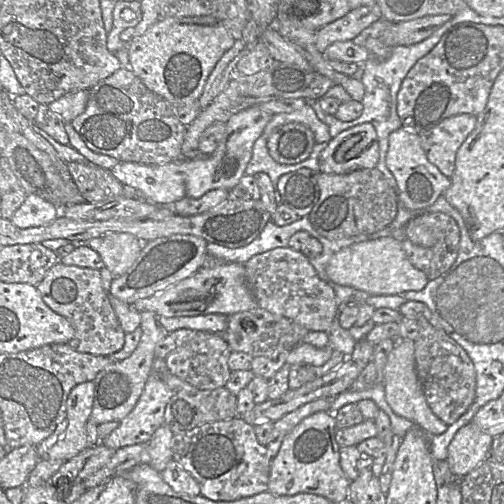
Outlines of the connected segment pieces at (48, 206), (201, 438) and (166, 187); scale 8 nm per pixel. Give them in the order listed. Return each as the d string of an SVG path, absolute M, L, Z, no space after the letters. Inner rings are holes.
M27 194L23 204L9 219L20 228L46 225L60 215L60 209L55 204L37 194Z
M240 417L176 432L173 459L199 482L200 495L212 501L234 501L268 491L272 458L258 442L254 427Z
M257 105L233 114L225 123L225 132L220 143L210 155L159 165L119 162L110 171L123 185L136 189L146 200L159 206L172 206L175 201L185 197L199 198L213 189L231 190L245 174L252 156L253 144L272 115Z

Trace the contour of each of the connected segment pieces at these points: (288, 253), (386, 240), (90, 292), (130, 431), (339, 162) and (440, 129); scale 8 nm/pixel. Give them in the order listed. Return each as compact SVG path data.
M279 247L254 255L243 264L247 284L258 307L286 317L308 331L327 331L337 314L334 290L323 281L301 251Z
M392 236L354 243L338 251L326 266L328 277L335 283L373 295L398 295L406 291L422 290L429 279L413 266L405 254L401 241Z
M58 260L36 287L43 301L72 323L74 336L68 342L70 347L94 355L113 354L123 347L126 333L103 288L100 270L66 265Z
M156 359L153 363L153 371L148 376L144 390L134 408L119 422L119 426L100 442L103 442L105 446L114 450L130 445L148 443L154 432L165 424L166 405L174 394L174 391L161 377L164 371L166 371L165 360Z
M363 123L333 137L319 156L319 172L345 174L375 168L379 160L378 138L371 123Z
M471 114L453 115L420 135L428 160L448 178L453 175L457 151L473 131L476 119Z

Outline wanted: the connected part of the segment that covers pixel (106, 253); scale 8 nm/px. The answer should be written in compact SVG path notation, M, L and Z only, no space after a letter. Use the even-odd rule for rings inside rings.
M108 233L88 242L114 277L123 275L139 256L143 242L129 233Z

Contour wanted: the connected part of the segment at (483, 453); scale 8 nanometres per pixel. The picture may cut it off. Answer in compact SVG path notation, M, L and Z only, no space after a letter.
M473 422L461 427L448 445L447 463L451 472L463 478L483 463L489 456L493 437L482 432Z

